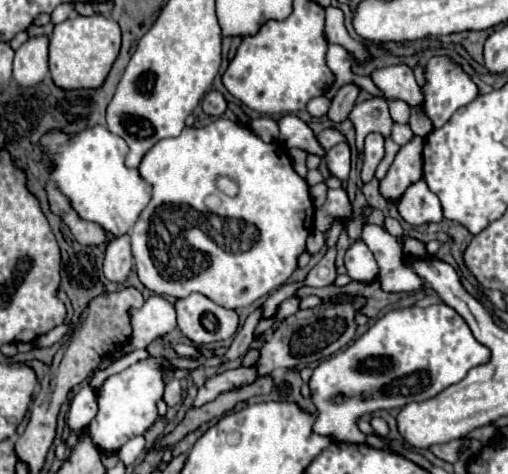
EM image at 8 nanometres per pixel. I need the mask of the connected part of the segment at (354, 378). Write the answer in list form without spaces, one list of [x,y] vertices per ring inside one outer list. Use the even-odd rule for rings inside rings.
[[[429,305],[429,307],[399,307],[385,313],[375,325],[369,327],[359,339],[355,339],[345,351],[335,353],[327,361],[319,363],[313,369],[309,379],[311,401],[317,409],[313,431],[323,437],[331,437],[333,441],[347,443],[365,443],[365,435],[359,431],[357,421],[363,415],[369,415],[379,409],[395,409],[405,407],[413,401],[427,401],[447,389],[449,385],[459,383],[469,369],[487,363],[489,351],[475,341],[469,325],[463,317],[447,307],[447,305]]]

